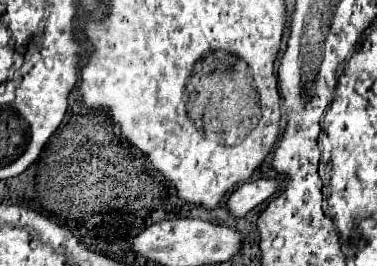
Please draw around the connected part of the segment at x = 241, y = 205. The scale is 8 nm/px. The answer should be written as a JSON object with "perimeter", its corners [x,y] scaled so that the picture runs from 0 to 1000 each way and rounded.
{"perimeter":[[[682,673],[660,680],[629,703],[629,718],[602,748],[602,778],[618,808],[645,816],[655,793],[666,793],[676,771],[714,748],[724,726],[735,726],[751,703],[751,673]]]}

